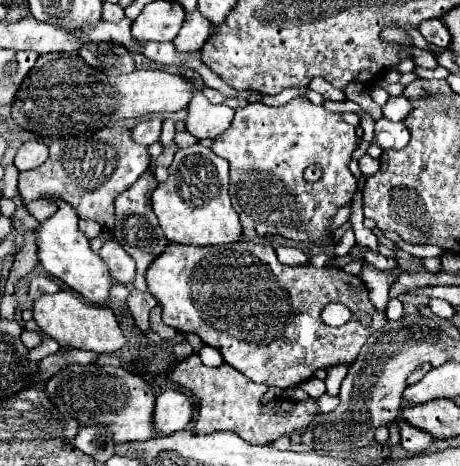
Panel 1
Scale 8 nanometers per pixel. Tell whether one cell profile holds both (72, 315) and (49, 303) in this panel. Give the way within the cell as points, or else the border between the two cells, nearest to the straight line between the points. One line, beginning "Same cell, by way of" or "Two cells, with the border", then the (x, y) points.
Same cell, by way of (51, 314)

